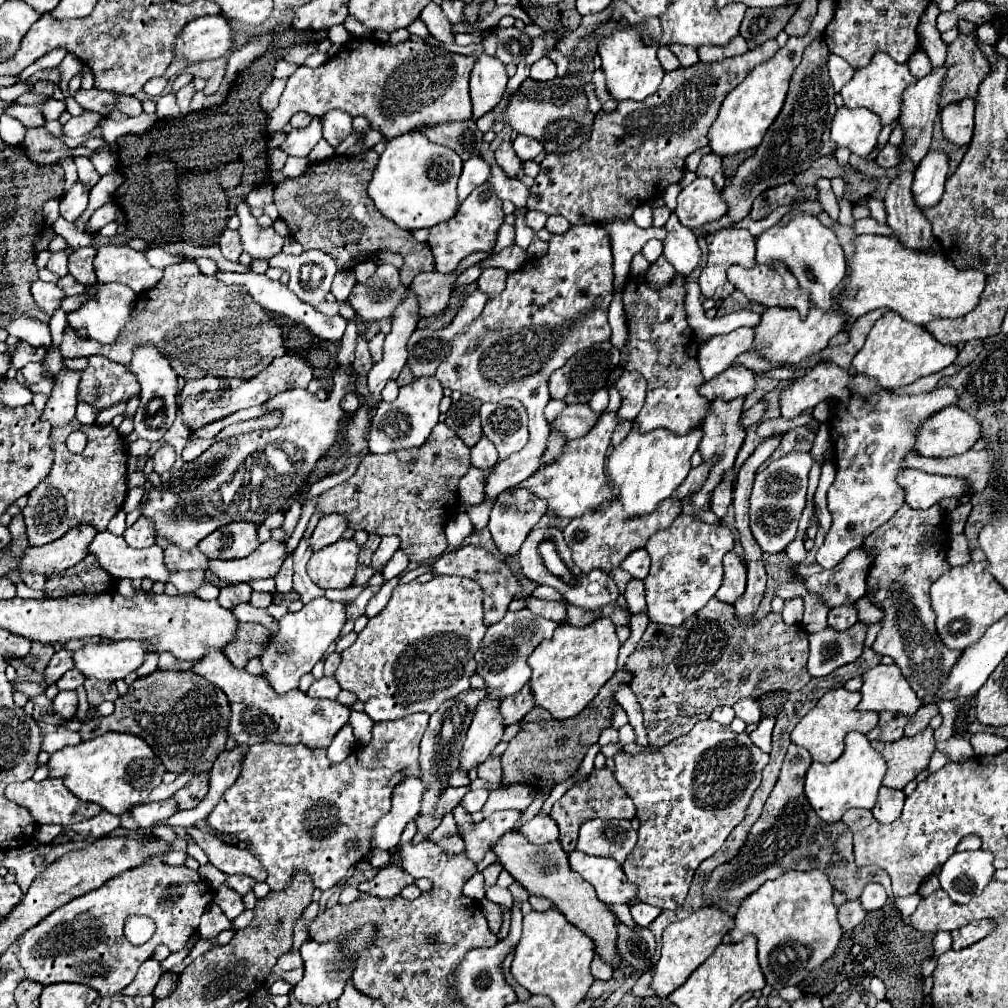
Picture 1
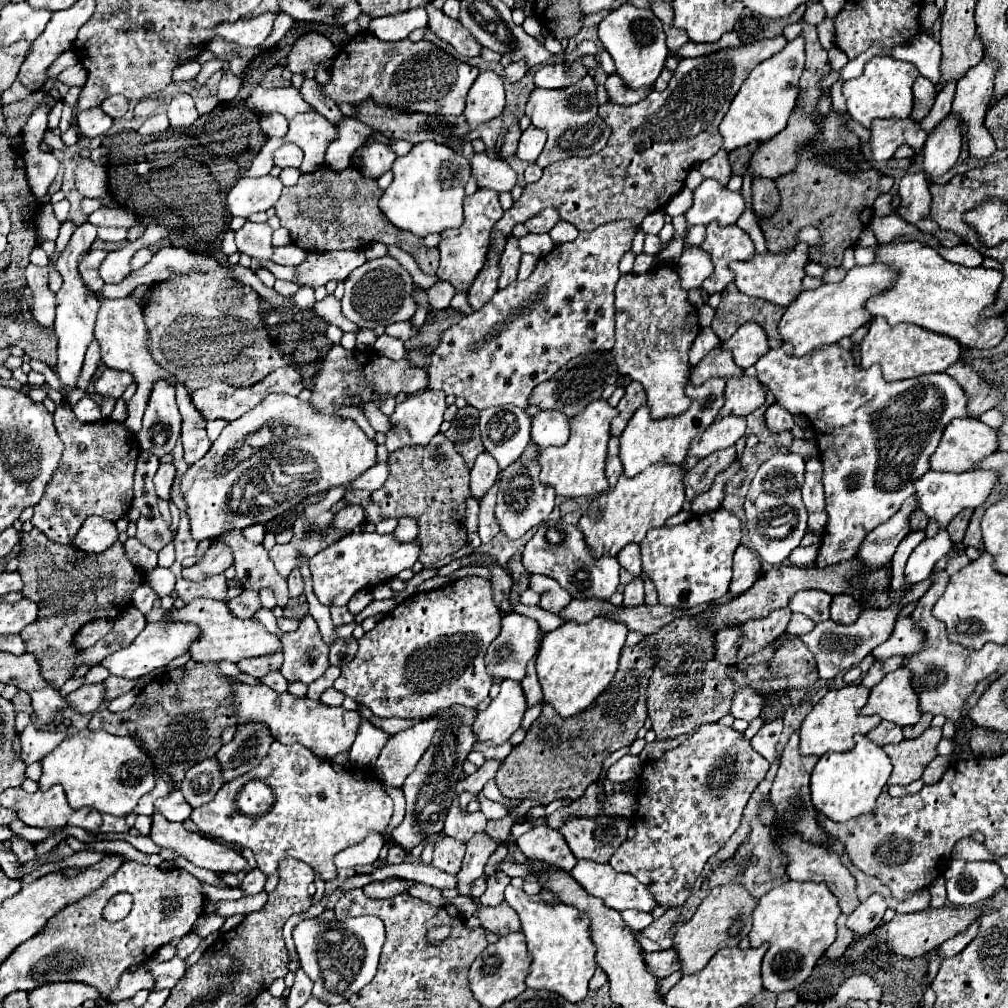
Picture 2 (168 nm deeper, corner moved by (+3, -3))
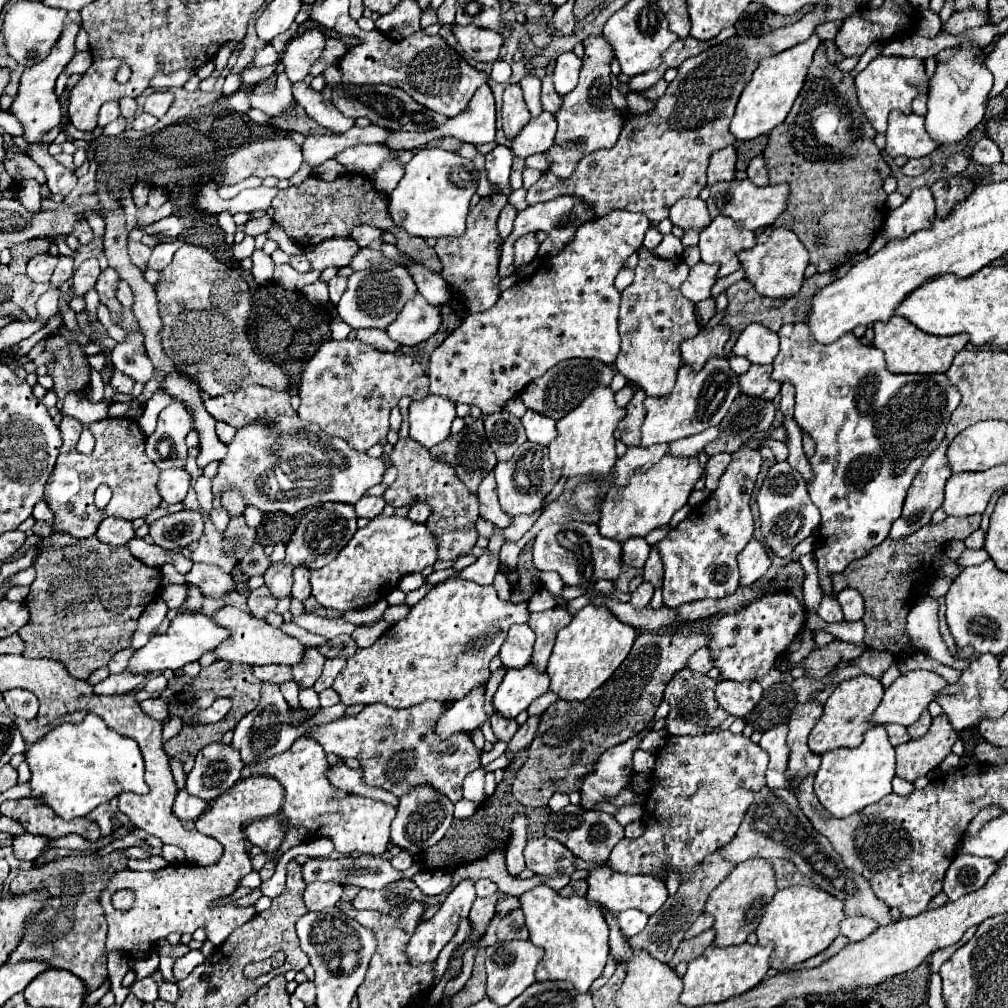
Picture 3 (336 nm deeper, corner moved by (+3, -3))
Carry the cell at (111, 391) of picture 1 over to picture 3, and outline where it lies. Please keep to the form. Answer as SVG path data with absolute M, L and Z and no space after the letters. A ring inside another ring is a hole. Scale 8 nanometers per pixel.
M114 371L112 379L110 379L110 385L112 385L118 393L130 395L130 393L132 393L132 389L134 389L134 379L130 379L128 375L124 375L122 371Z

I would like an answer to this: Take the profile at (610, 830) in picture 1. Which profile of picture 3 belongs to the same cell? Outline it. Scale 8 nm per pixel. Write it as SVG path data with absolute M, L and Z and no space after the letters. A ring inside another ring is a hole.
M568 805L556 813L550 813L544 833L546 837L566 845L576 857L584 861L608 861L614 845L624 839L624 827L612 815L602 811L584 811L580 805Z

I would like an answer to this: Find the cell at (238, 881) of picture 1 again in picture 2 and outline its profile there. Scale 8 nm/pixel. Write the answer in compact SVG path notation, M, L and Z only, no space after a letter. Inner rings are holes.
M254 869L242 879L240 889L244 891L244 895L256 895L256 893L260 893L264 889L264 883L266 883L266 877L258 869Z

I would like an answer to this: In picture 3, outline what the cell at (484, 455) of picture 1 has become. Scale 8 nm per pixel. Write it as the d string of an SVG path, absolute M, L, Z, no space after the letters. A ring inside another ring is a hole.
M488 473L484 481L480 483L478 489L478 499L480 499L480 517L496 527L510 527L512 517L506 515L498 503L498 493L496 493L496 479L494 473Z

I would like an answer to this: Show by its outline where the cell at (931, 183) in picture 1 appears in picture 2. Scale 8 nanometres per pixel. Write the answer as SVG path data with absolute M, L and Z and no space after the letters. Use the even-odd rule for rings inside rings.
M948 115L924 143L924 171L932 179L950 171L960 155L960 123Z

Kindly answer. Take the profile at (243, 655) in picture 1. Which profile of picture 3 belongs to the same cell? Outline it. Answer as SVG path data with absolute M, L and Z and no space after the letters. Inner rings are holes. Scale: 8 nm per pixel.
M262 665L262 667L252 667L252 669L260 681L268 681L268 683L276 683L276 685L294 679L292 669L286 665Z

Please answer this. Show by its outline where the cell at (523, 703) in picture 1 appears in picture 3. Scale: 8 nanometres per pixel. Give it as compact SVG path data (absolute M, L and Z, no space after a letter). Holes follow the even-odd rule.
M568 605L564 607L554 607L542 613L532 613L528 625L532 627L532 631L536 633L536 645L534 645L534 655L532 655L532 663L544 671L548 657L552 653L554 641L556 641L556 633L566 627L572 621L572 613L568 611Z

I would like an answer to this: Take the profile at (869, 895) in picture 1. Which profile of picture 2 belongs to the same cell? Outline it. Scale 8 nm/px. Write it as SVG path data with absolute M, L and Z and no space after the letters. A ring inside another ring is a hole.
M874 893L870 895L866 901L862 901L854 913L848 915L848 927L856 933L856 935L866 935L870 933L874 927L880 925L882 917L886 911L886 901L882 899L882 895Z

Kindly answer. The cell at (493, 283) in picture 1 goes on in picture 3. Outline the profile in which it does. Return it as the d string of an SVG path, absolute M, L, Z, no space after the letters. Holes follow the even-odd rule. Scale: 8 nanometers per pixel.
M526 233L526 235L518 237L518 241L514 243L514 251L516 251L516 259L514 259L516 269L522 265L528 265L538 255L536 233Z

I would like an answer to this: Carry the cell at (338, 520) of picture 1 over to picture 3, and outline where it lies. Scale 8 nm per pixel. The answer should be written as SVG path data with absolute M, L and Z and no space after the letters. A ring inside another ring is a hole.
M366 495L364 499L360 499L360 501L354 505L354 509L356 509L356 515L358 515L358 517L372 519L372 517L380 515L386 505L388 505L388 503L386 503L382 497L370 497L370 495Z

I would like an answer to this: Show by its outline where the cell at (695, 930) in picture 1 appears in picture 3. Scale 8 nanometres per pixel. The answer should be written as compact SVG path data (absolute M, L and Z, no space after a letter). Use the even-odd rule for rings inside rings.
M752 857L732 869L732 873L710 893L710 899L706 901L706 913L716 917L714 929L716 929L716 939L714 943L718 947L726 945L740 945L746 941L746 937L756 931L766 905L770 899L776 895L776 877L774 877L774 867L768 859L762 857Z

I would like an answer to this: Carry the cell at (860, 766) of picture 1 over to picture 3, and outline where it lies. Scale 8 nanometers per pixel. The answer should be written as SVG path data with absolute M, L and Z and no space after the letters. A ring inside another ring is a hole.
M874 725L866 731L860 747L832 749L822 755L822 765L816 773L814 791L820 803L834 817L848 817L862 811L866 805L878 803L882 797L892 793L892 779L896 767L896 751L888 741L884 725Z

